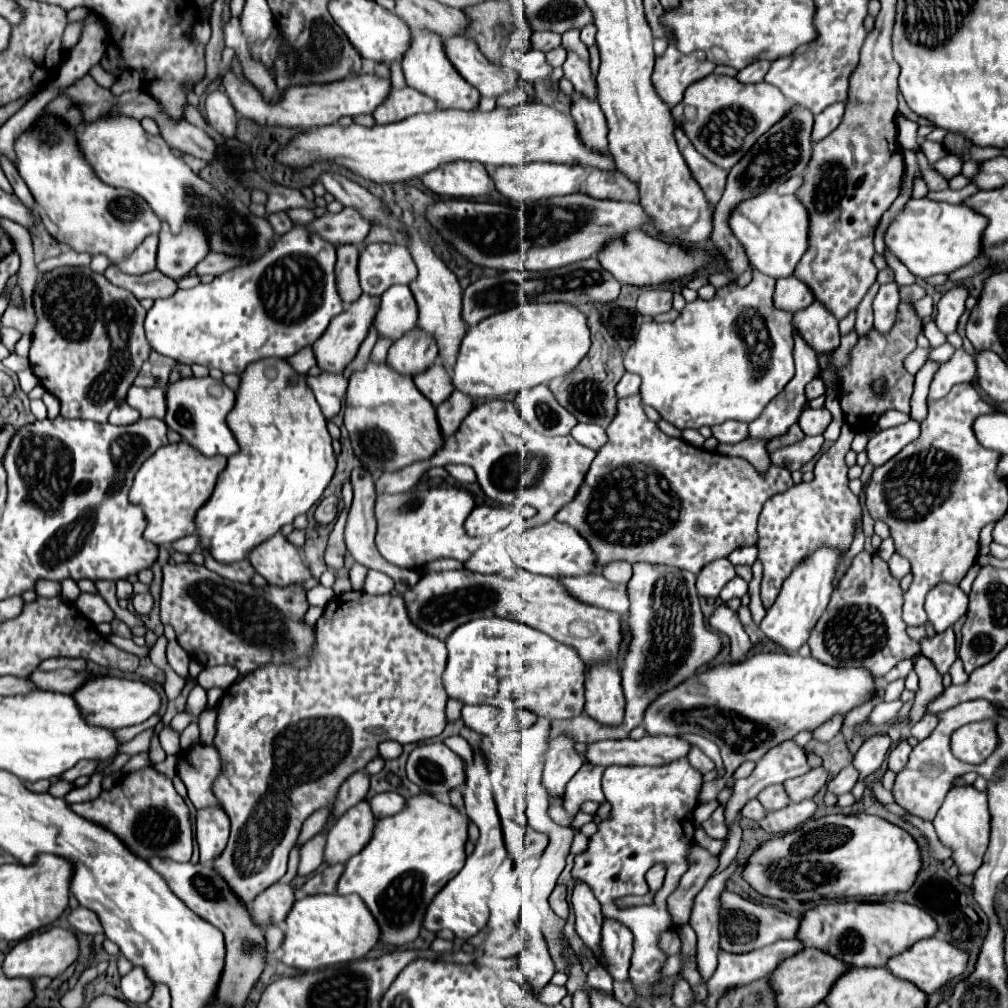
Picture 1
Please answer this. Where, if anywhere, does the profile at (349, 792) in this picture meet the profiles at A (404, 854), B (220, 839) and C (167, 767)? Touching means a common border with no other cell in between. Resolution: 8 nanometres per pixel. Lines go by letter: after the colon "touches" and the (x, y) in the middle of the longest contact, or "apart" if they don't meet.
A: apart
B: apart
C: apart

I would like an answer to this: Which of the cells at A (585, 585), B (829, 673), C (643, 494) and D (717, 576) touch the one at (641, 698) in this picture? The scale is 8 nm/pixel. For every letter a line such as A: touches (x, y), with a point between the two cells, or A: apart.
A: touches (628, 598)
B: touches (671, 689)
C: touches (666, 564)
D: touches (696, 587)

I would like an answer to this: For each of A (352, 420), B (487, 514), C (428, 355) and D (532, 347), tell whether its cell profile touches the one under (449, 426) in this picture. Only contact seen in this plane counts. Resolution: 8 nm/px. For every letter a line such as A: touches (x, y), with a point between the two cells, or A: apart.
A: touches (438, 424)
B: apart
C: apart
D: touches (466, 393)

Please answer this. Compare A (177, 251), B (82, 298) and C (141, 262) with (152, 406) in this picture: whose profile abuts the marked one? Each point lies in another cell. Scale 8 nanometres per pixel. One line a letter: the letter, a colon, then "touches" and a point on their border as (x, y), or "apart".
A: apart
B: touches (127, 392)
C: apart

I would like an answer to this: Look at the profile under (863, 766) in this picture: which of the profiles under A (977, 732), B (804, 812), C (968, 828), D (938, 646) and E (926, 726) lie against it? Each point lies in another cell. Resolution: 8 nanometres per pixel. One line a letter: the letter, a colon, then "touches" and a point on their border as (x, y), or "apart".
A: apart
B: apart
C: apart
D: apart
E: apart

